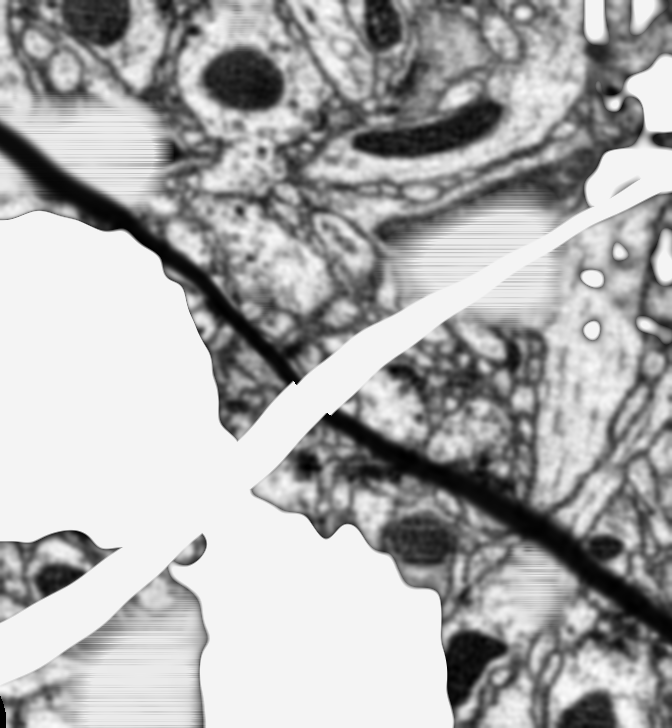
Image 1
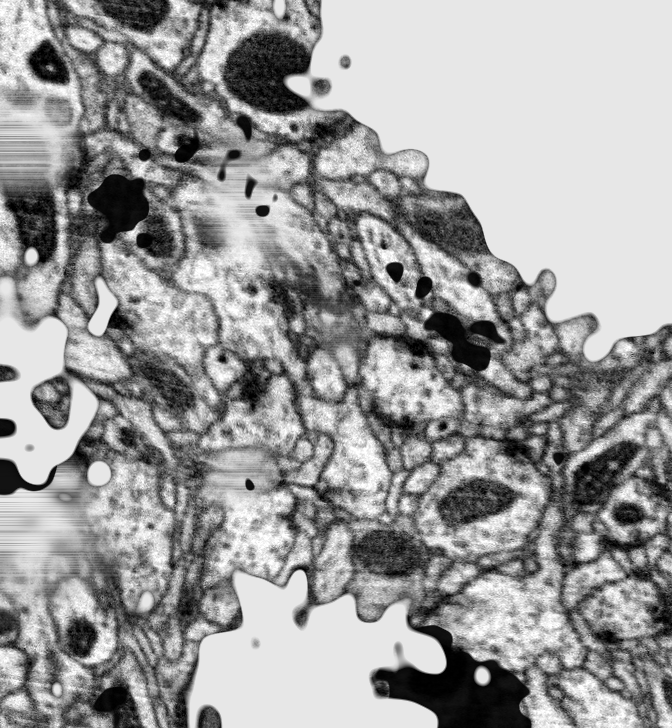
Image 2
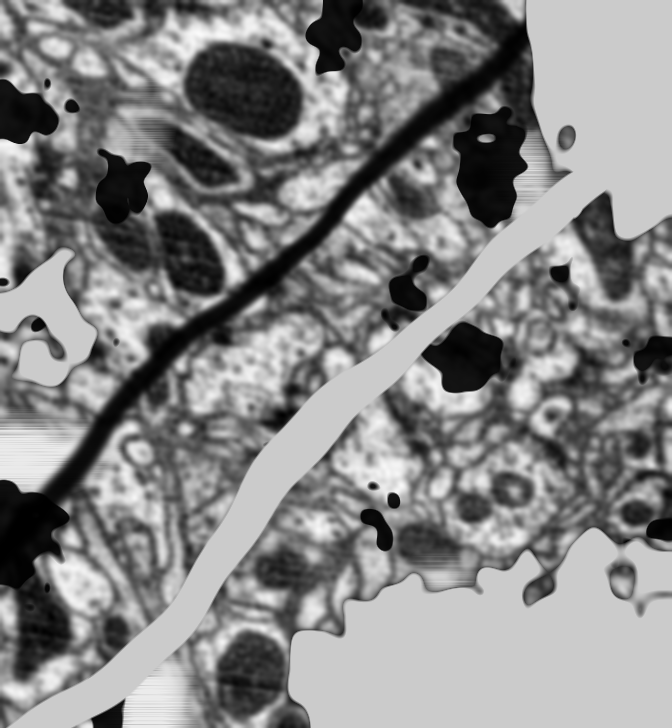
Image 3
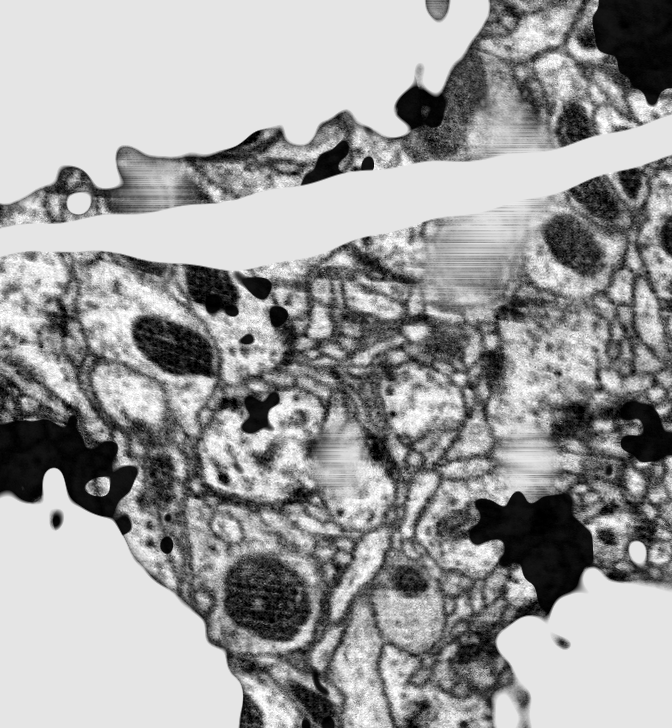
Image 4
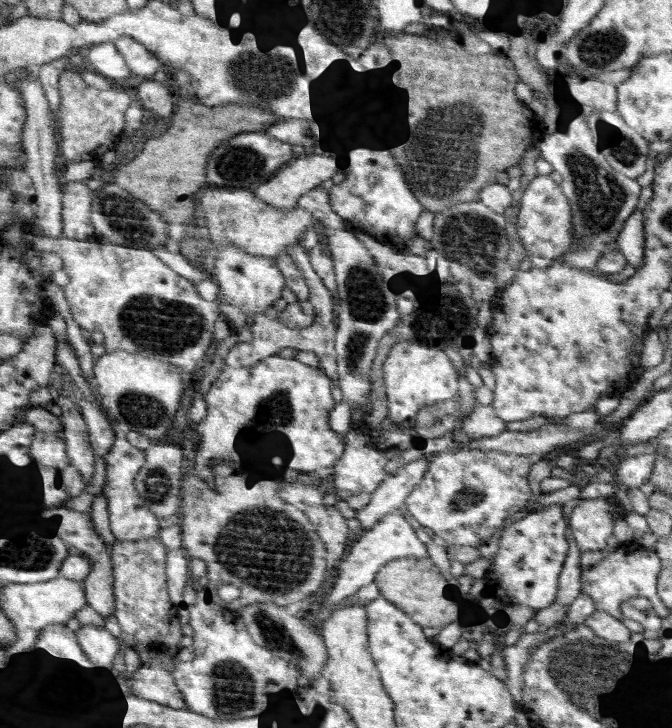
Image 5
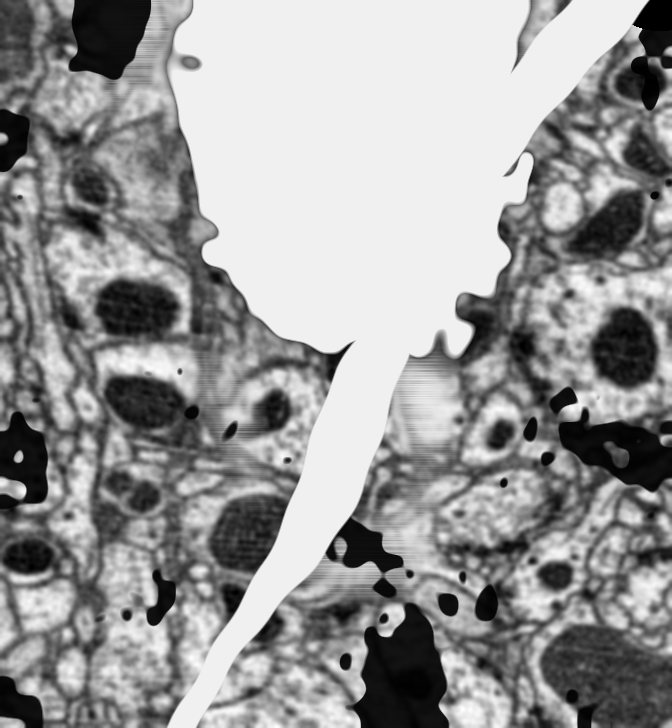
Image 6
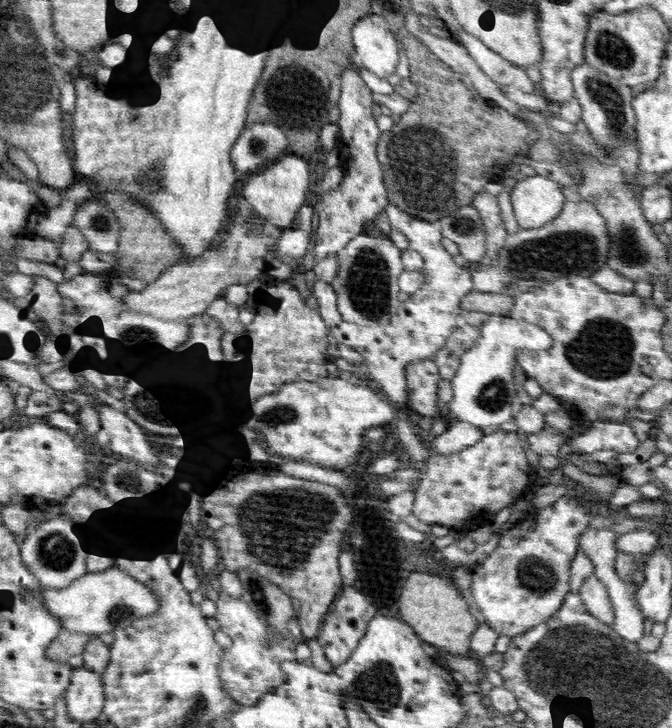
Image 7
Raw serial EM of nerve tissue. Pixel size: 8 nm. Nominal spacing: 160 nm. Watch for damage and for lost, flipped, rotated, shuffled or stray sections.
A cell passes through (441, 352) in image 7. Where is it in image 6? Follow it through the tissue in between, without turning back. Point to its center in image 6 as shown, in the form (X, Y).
(482, 374)

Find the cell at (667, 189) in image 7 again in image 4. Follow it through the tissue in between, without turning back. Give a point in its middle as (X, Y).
(650, 328)

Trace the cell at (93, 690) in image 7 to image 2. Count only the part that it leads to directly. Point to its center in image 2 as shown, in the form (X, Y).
(92, 637)

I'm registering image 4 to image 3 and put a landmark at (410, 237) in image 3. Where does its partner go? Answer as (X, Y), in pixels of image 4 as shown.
(413, 289)

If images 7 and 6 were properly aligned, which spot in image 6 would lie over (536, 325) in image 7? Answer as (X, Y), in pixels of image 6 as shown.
(556, 324)

